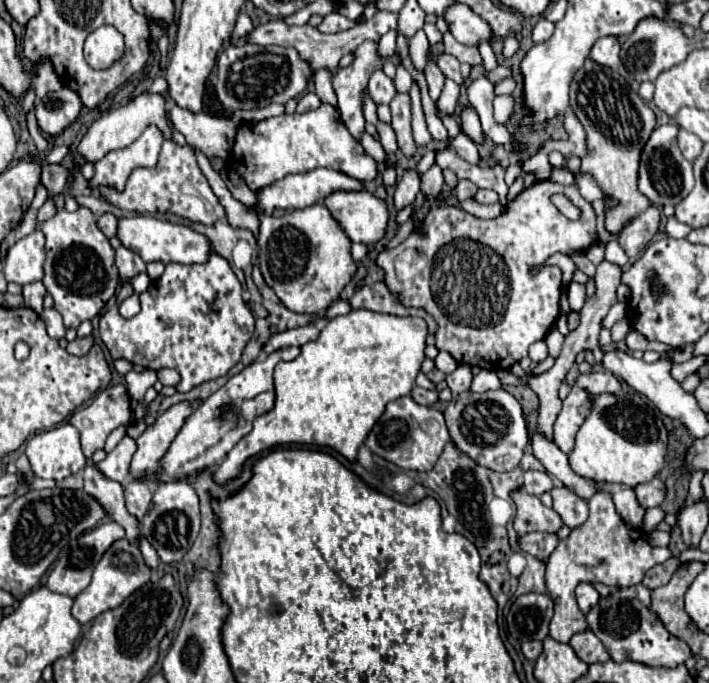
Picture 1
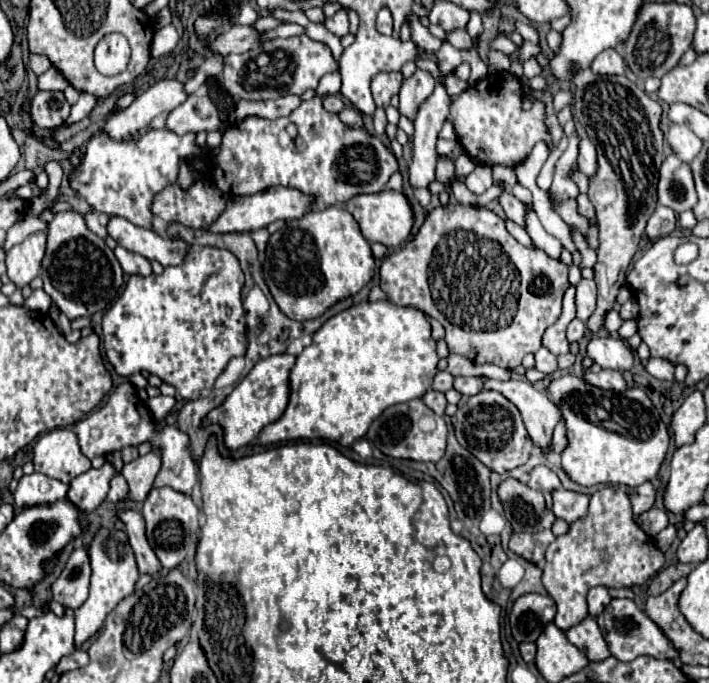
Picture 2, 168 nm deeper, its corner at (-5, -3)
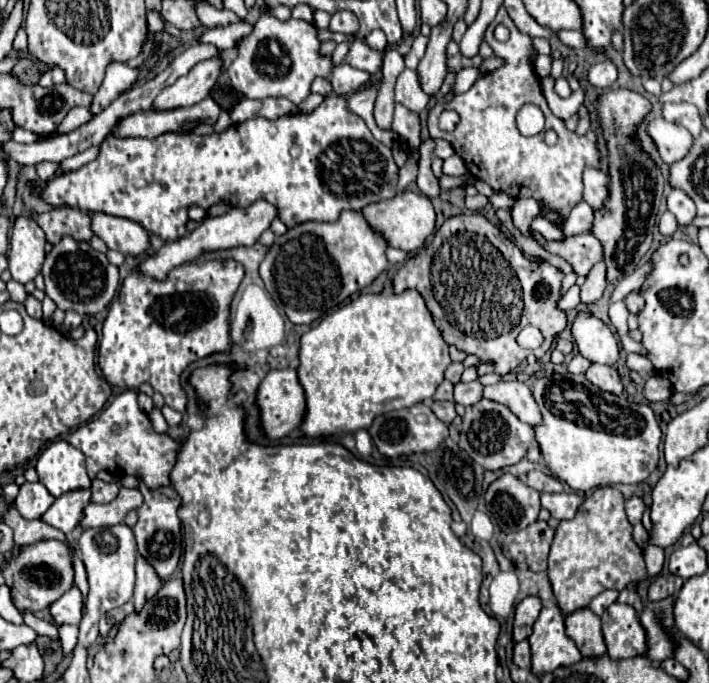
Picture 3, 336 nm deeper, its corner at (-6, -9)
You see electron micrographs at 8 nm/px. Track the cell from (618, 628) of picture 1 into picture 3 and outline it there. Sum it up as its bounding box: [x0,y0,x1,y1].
[602,605,646,659]

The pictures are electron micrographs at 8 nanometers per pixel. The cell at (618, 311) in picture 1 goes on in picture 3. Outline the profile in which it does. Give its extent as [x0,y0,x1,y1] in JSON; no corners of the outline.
[626,291,644,313]

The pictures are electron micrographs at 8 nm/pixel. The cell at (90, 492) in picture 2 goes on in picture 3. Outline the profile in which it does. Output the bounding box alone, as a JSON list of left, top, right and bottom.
[40,489,90,533]

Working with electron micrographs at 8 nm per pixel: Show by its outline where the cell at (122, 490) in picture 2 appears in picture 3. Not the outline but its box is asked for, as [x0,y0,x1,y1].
[90,479,120,503]

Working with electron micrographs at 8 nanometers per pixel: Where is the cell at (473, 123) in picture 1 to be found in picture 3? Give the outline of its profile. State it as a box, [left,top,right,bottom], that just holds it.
[428,7,600,221]

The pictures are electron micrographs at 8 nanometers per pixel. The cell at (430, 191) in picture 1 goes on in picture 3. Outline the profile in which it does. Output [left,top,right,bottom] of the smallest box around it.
[444,155,466,175]

